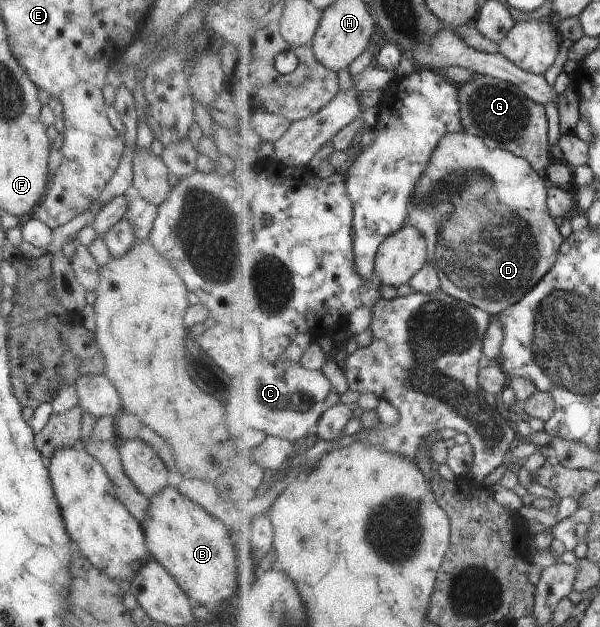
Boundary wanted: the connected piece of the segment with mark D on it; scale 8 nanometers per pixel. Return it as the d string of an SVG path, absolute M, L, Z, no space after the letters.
M465 130L447 134L442 142L439 142L436 152L433 152L431 161L420 177L416 187L415 201L409 206L408 223L424 231L428 239L429 263L437 268L442 279L442 290L457 299L473 304L478 308L488 311L492 316L499 316L513 307L513 303L520 302L531 290L535 290L544 277L556 266L560 258L560 251L566 240L561 235L561 229L551 215L549 205L549 190L545 176L539 175L533 164L519 154L504 149L491 149L487 142L479 136L473 135Z

